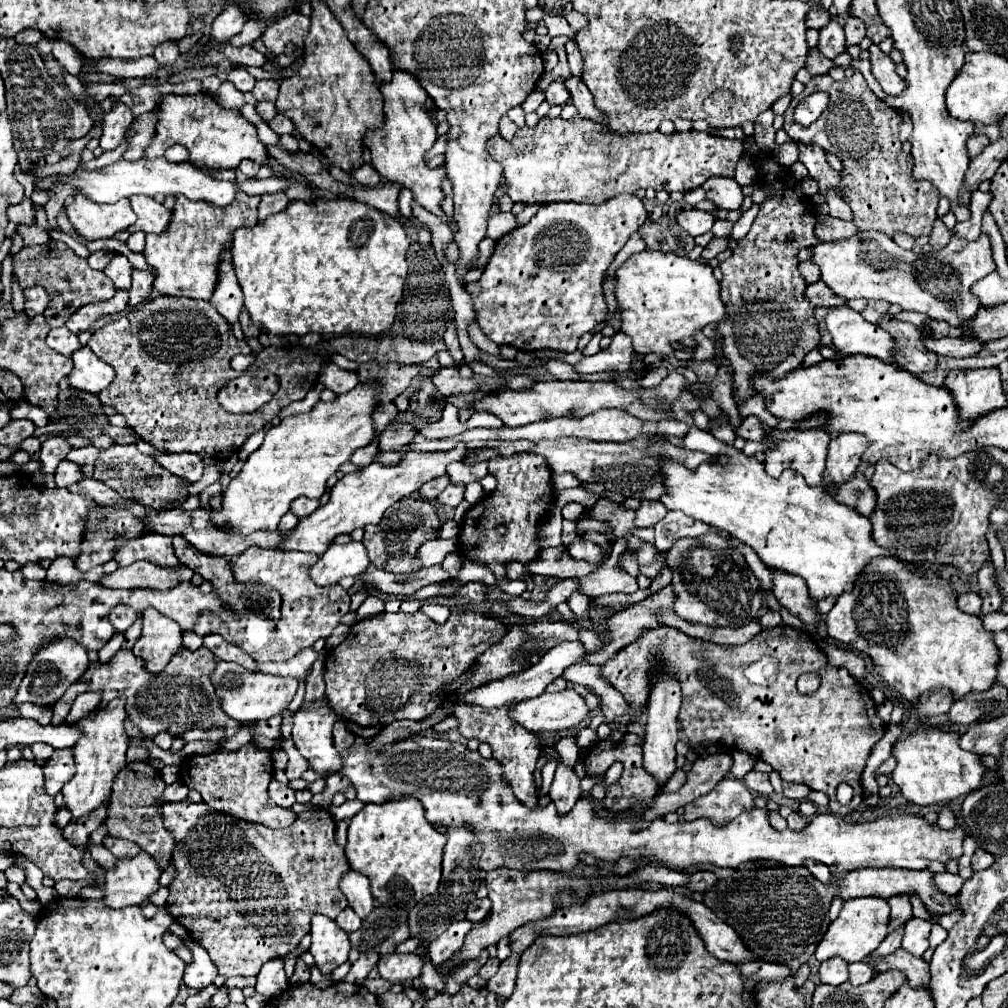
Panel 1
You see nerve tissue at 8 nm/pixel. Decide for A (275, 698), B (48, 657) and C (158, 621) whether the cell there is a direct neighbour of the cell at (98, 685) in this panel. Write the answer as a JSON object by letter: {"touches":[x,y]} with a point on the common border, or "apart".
{"A":{"touches":[218,697]},"B":{"touches":[83,672]},"C":{"touches":[146,663]}}

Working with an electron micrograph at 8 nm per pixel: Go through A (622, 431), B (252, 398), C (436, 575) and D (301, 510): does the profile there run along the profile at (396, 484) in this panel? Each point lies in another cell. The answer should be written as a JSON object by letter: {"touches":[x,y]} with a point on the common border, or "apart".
{"A":{"touches":[441,450]},"B":"apart","C":"apart","D":{"touches":[310,513]}}

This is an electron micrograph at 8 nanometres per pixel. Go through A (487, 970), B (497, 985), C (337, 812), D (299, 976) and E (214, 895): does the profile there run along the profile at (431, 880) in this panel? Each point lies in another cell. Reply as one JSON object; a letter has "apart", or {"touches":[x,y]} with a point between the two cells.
{"A":"apart","B":"apart","C":{"touches":[357,812]},"D":"apart","E":{"touches":[346,859]}}

